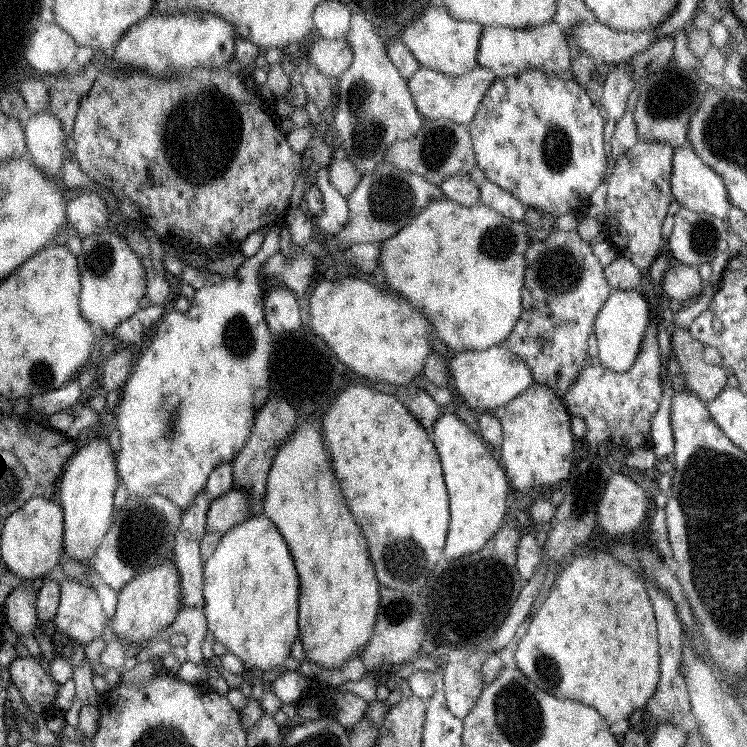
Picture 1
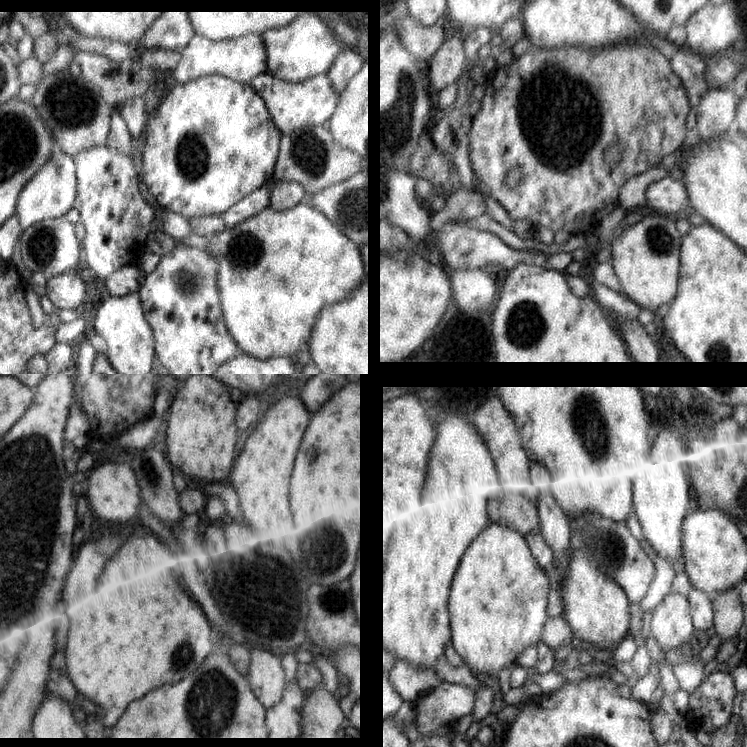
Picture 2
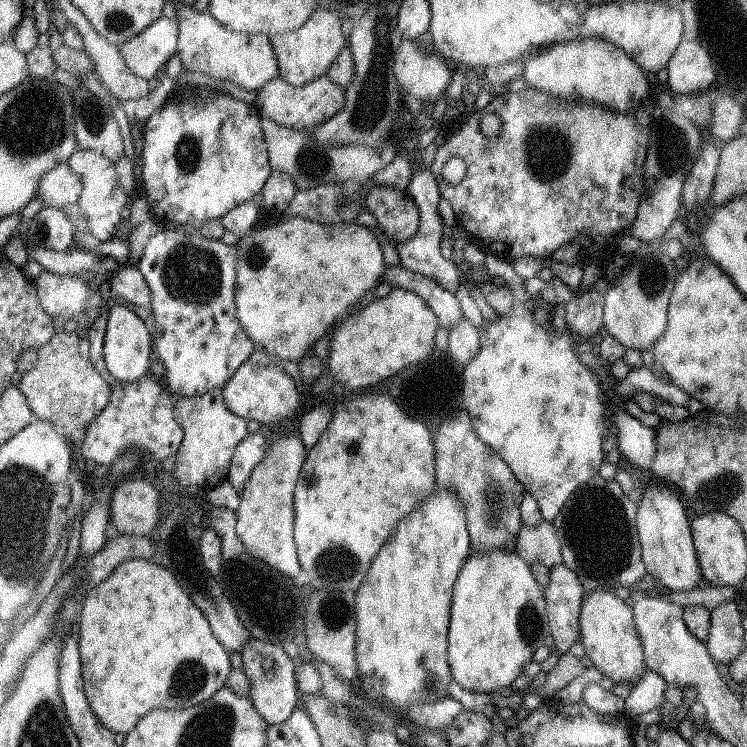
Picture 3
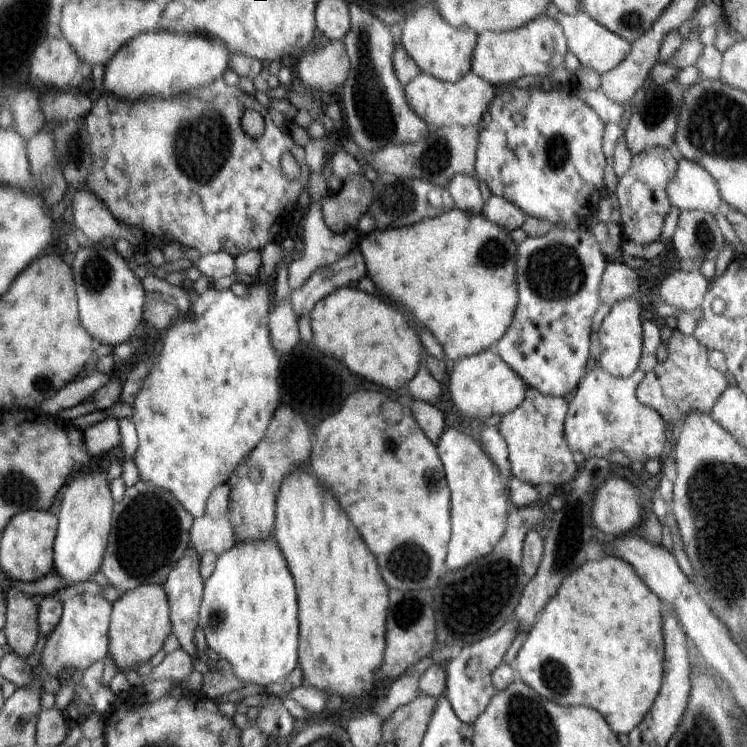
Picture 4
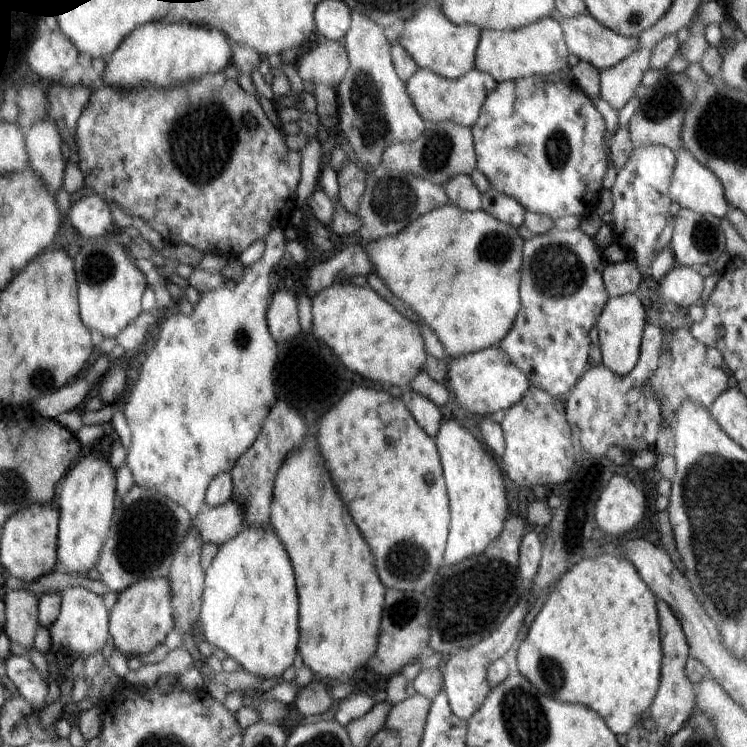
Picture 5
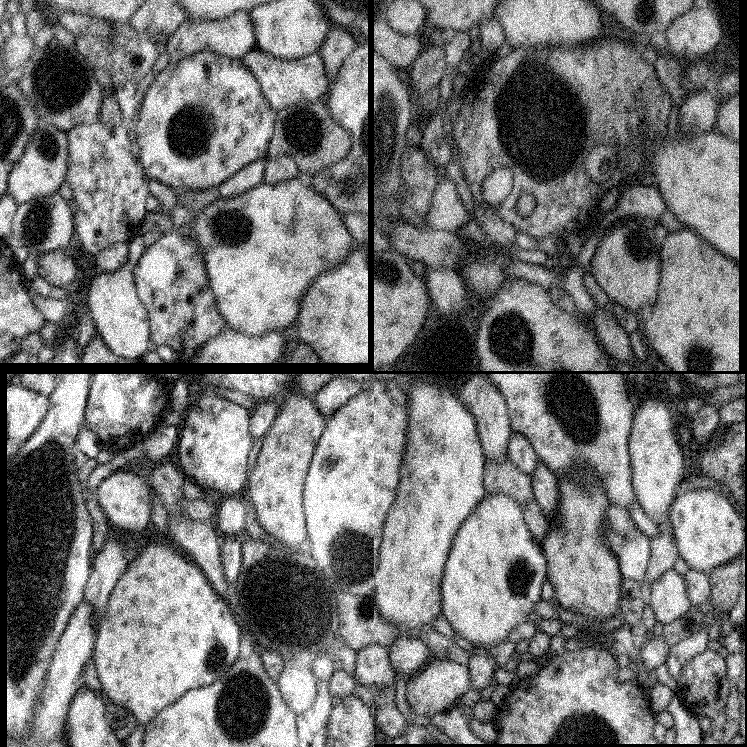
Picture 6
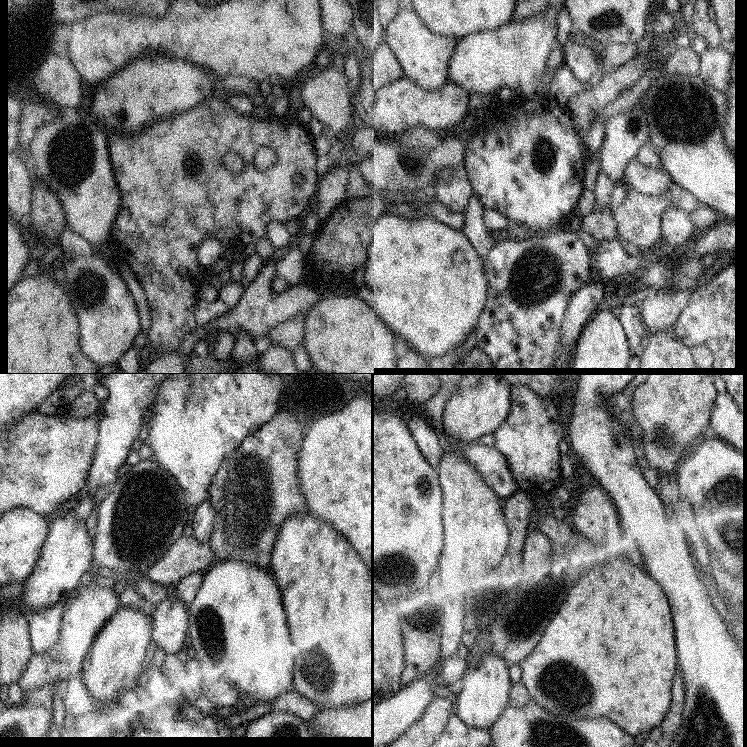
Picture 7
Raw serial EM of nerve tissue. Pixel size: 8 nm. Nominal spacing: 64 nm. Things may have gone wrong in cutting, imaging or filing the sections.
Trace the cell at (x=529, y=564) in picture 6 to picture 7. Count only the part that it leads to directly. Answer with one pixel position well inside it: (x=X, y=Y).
(x=238, y=625)

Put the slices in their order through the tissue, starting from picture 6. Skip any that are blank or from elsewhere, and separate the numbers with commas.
6, 2, 1, 5, 4, 3, 7

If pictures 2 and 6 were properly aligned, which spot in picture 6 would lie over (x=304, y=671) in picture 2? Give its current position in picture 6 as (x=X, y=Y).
(x=332, y=679)

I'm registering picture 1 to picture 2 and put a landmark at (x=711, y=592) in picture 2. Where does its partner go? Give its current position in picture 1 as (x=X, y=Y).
(x=37, y=577)

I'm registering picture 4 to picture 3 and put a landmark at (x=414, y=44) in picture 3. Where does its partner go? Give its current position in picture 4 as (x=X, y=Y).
(x=332, y=44)

